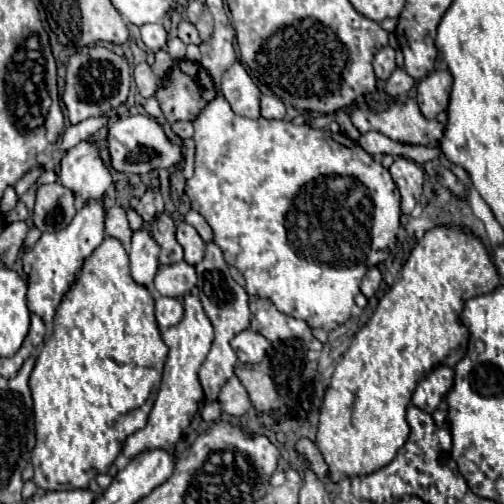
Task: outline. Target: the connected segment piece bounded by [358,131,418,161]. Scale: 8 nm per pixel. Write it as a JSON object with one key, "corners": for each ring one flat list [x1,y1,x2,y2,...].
{"corners":[[368,131,368,133,362,133,360,139,358,139,360,147,370,153,370,155,406,155,410,159,416,161,418,157,418,147,416,145,404,145,404,143,396,143,376,131]]}

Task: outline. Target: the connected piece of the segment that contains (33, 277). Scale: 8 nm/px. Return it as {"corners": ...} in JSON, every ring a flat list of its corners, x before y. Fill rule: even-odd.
{"corners":[[86,201,74,215,68,227,54,231,54,233,42,233,42,237,36,241,34,247,26,249,22,255,24,273,28,277,28,309,42,317,46,329,52,329,52,319,56,313,56,307,60,299,64,297,64,291,72,285,72,279,80,273,80,267,84,259,102,243,104,239,104,203,102,201]]}

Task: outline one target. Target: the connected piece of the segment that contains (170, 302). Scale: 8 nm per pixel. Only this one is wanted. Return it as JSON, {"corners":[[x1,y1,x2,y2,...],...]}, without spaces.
{"corners":[[156,297,156,321,160,331,176,325,184,317,184,305,180,299,174,297]]}

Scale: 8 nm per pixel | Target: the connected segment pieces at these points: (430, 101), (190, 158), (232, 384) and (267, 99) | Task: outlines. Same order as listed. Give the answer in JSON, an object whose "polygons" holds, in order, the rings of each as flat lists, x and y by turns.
{"polygons":[[[434,71,418,83,418,105,426,119,434,119,448,109,452,75,448,71]],[[188,139,184,141,184,165,182,165,182,173,186,180,194,175,194,141]],[[234,375,230,377,222,389,220,389,220,395,218,395,218,403,222,407,224,413,232,415,232,417,240,417,244,415,248,409,250,409,250,397,248,397,248,391,244,389,244,385,240,383,240,379]],[[262,95,260,109,262,109,262,117,266,117,266,119,284,119,284,115,286,115,284,103,280,99,276,99,274,95]]]}

